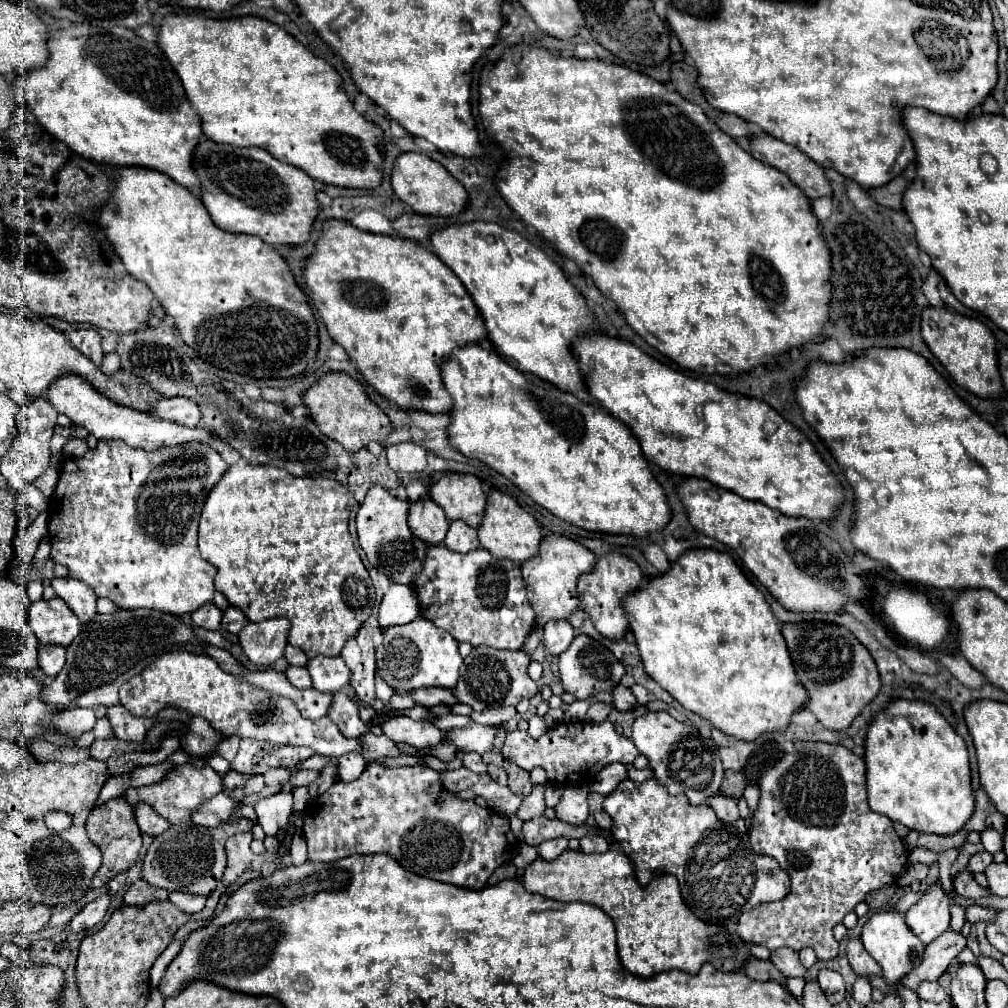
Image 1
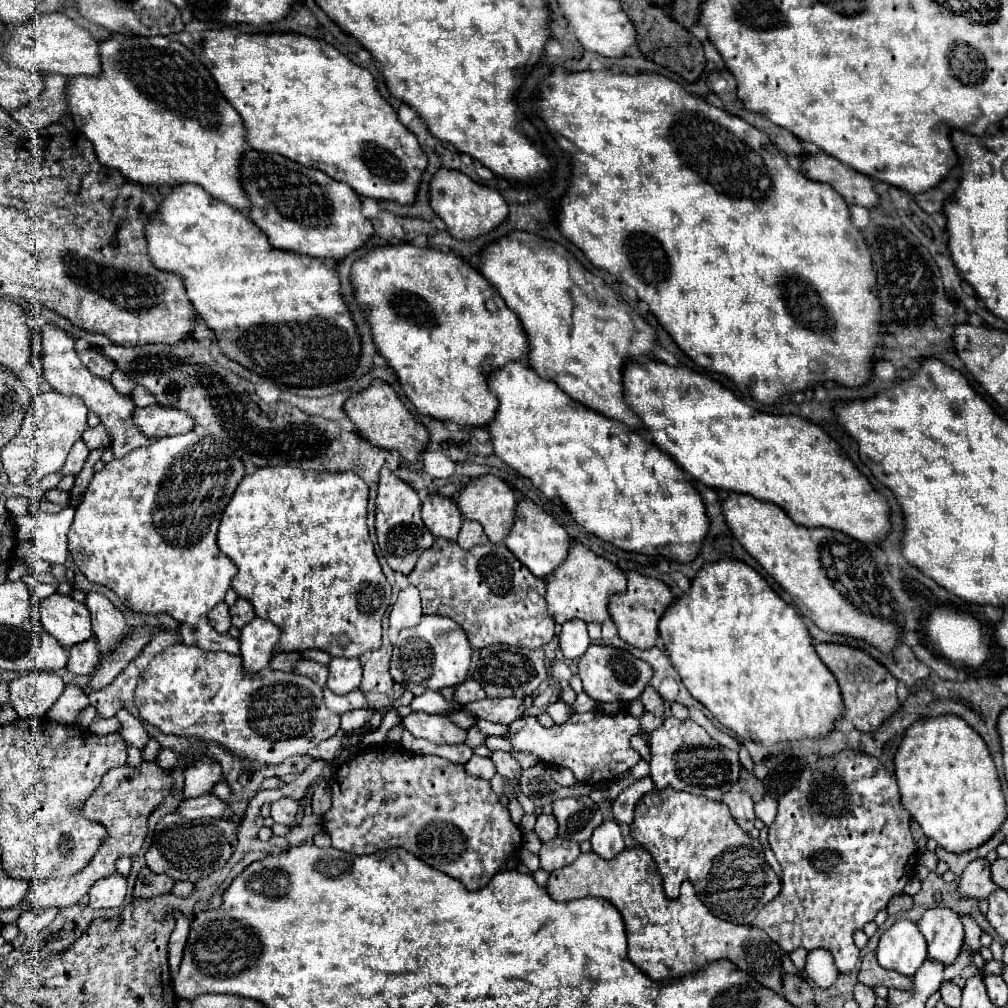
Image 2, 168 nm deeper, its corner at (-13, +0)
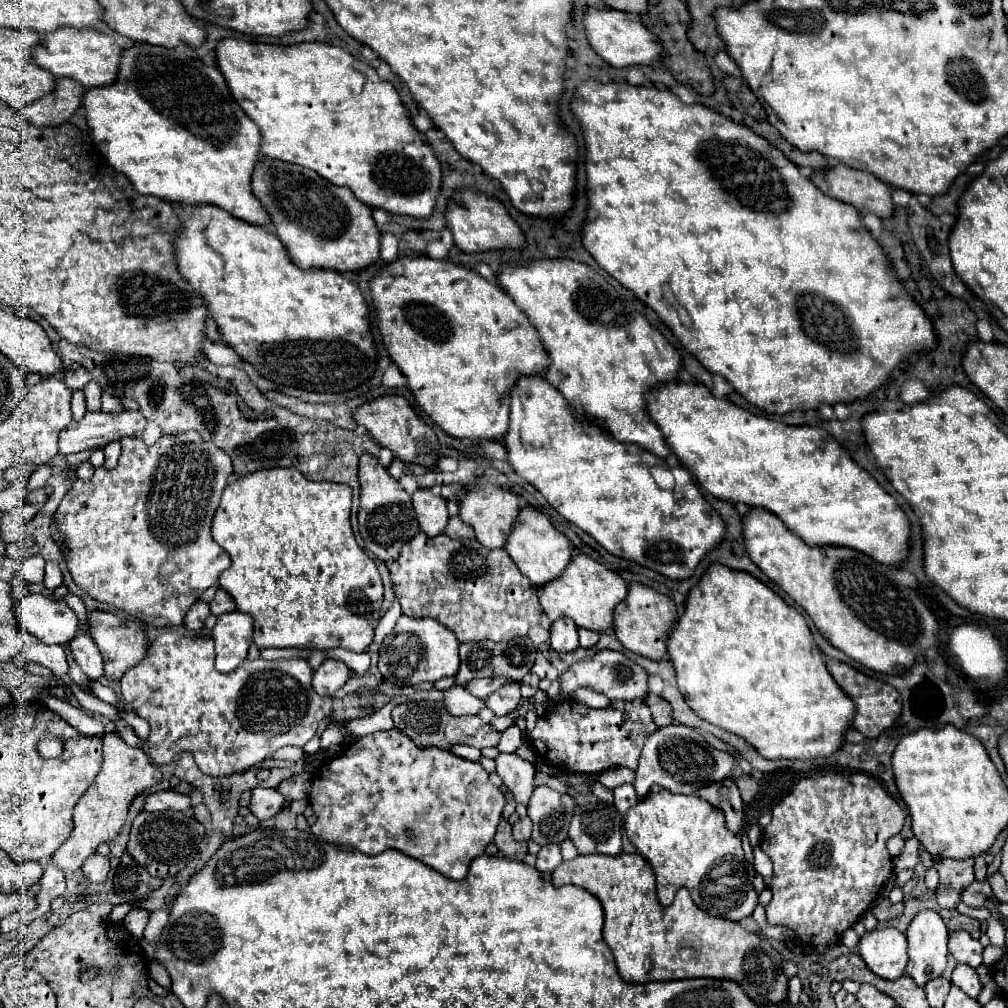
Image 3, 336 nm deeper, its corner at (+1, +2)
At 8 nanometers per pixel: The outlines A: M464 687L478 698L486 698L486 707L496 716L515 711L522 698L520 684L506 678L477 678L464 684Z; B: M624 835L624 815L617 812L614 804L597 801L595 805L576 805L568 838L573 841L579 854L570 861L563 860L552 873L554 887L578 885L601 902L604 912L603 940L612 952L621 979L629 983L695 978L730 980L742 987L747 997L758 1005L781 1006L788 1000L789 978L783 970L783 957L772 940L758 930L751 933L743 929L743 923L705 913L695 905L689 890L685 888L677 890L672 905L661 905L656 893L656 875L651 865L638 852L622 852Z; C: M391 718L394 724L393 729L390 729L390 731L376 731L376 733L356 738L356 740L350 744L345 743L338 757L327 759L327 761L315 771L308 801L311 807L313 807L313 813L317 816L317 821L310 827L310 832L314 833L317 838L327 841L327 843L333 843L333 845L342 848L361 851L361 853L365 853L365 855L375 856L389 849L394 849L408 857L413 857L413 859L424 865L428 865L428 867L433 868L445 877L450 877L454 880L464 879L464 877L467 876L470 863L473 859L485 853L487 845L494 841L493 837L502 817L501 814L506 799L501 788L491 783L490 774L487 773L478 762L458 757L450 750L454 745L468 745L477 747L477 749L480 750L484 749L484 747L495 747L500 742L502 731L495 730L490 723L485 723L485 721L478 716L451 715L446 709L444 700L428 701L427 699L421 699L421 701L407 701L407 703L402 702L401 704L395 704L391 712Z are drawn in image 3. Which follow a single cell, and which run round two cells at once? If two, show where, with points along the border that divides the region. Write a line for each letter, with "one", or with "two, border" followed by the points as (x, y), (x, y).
A: two, border (513, 681), (497, 688), (486, 698)
B: two, border (622, 852), (616, 855), (602, 853), (578, 855)
C: two, border (394, 728), (401, 731), (416, 746), (436, 746), (449, 750)

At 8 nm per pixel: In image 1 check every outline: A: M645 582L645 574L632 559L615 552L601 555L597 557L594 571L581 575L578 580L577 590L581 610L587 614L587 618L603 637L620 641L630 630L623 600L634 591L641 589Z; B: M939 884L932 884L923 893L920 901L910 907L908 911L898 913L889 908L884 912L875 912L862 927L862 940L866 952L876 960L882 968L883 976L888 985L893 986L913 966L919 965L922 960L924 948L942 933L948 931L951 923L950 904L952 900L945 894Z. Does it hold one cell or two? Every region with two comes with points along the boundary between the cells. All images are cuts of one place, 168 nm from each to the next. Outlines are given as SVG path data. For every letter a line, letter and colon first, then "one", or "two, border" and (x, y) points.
A: one
B: two, border (904, 914), (905, 924), (924, 946)

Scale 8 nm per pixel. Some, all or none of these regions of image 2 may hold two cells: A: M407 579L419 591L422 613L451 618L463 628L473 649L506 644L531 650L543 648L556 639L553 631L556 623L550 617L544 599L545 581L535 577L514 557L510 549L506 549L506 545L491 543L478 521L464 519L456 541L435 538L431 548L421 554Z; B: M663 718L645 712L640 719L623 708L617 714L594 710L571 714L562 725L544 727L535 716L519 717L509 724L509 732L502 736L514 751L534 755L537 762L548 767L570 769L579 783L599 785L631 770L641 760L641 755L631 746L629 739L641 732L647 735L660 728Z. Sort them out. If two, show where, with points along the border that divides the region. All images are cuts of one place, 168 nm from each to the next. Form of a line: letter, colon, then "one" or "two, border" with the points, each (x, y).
A: two, border (456, 540), (465, 550), (489, 542)
B: one

